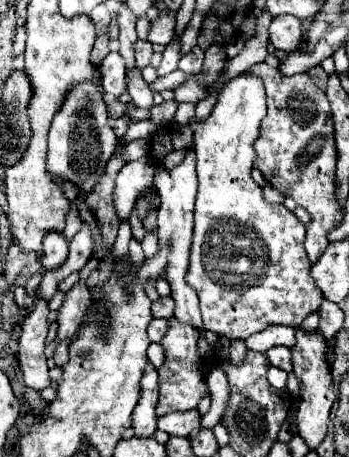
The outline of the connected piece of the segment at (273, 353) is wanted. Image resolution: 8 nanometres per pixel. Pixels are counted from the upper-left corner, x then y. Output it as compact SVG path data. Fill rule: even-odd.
M271 347L269 351L267 351L267 357L269 357L269 361L271 361L271 365L273 367L279 367L279 369L283 369L283 371L287 371L287 373L291 373L291 359L289 359L289 347Z

